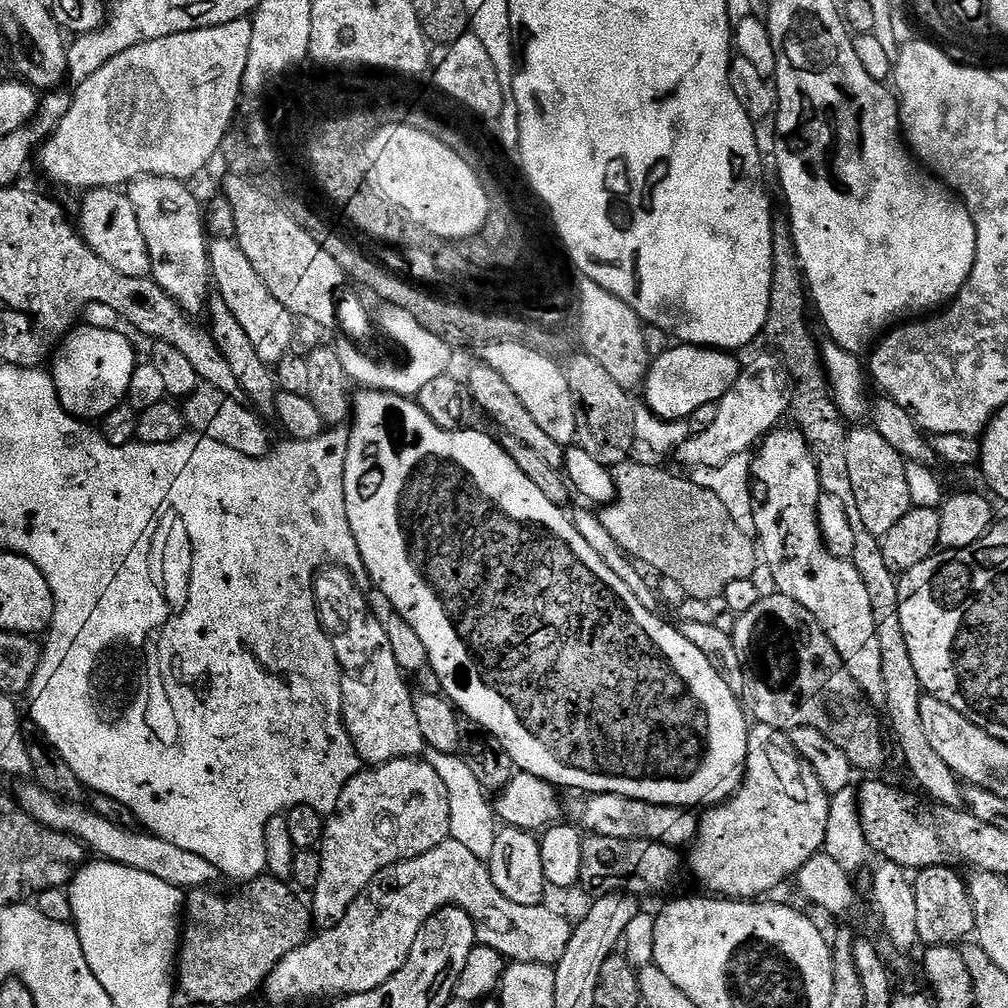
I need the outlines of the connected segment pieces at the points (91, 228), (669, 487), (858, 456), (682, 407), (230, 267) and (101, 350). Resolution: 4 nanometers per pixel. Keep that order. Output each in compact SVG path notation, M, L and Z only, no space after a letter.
M93 188L85 191L83 196L78 232L94 250L94 254L98 254L102 262L114 266L118 274L126 274L130 278L148 276L152 271L152 259L146 238L138 226L138 214L134 214L134 206L128 201L127 195L114 188Z
M629 458L624 463L615 465L614 477L616 497L612 503L608 504L599 513L599 517L602 526L606 526L606 530L610 530L614 542L618 542L618 546L623 552L631 556L633 561L639 562L645 569L653 568L661 577L674 578L683 587L687 597L706 601L715 601L717 598L723 597L724 591L731 583L739 579L753 579L757 575L755 572L756 560L758 564L758 548L754 543L753 537L747 532L738 530L738 526L734 526L734 518L730 518L730 514L726 511L726 506L722 506L721 500L714 494L710 494L710 490L698 486L687 475L675 476L674 473L667 472L664 468L655 468L652 464L639 464L636 458Z
M852 426L847 429L846 474L850 474L850 490L854 490L854 502L862 518L862 526L876 537L882 537L886 530L898 522L913 508L910 488L906 486L906 463L904 457L878 434L871 426Z
M680 344L669 347L666 354L655 357L648 368L648 375L642 385L643 403L647 404L654 415L664 420L687 421L698 410L698 406L707 404L719 405L720 400L734 386L734 382L740 377L741 361L736 361L731 351L718 348L698 348L695 344Z
M219 238L211 241L208 249L208 259L210 261L210 276L218 287L218 295L224 299L226 306L230 306L230 314L238 318L238 323L242 330L246 330L246 335L250 337L250 342L254 342L254 350L258 350L258 358L262 362L273 366L279 362L283 356L289 355L292 339L296 336L296 324L291 312L270 294L270 290L265 286L264 279L250 266L250 258L242 254L239 244L235 240L221 240Z
M76 326L55 349L50 360L50 365L52 364L50 375L56 387L60 405L76 419L99 422L106 414L110 414L110 410L114 410L114 406L125 403L130 390L130 378L136 369L138 357L132 349L131 342L122 333L123 331L120 330L111 332L110 330L94 330L87 326Z

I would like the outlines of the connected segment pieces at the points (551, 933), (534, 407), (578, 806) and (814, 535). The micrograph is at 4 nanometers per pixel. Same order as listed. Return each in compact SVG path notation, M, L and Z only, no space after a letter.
M449 838L426 854L415 856L413 860L401 860L399 864L384 869L371 884L361 890L358 898L354 898L346 914L335 926L316 934L320 936L313 935L302 946L298 946L298 950L286 954L278 966L274 966L262 987L263 995L268 995L276 1004L292 1004L295 1000L312 1000L315 996L343 998L374 990L388 981L395 972L402 970L414 946L414 938L418 938L418 930L422 930L424 923L439 908L449 906L461 908L470 914L479 945L490 947L513 963L555 966L572 937L571 921L551 912L542 904L521 906L506 898L506 894L494 886L494 878L490 878L487 863L462 846L462 842Z
M507 340L506 342L494 342L483 345L483 363L491 365L506 378L510 385L510 390L518 394L522 406L530 410L530 414L538 421L538 426L554 438L554 442L568 446L576 438L576 403L570 394L568 377L565 369L560 368L555 359L545 356L536 348L528 348L525 344L520 344L517 340Z
M597 792L576 799L580 800L572 800L569 804L567 801L567 815L569 812L569 814L573 816L569 817L588 834L610 838L622 838L623 840L657 840L658 842L675 848L691 845L697 839L696 834L699 828L699 819L693 813L685 809L675 808L671 804L651 804L650 802L642 802L634 798L619 796L613 792Z
M784 427L773 428L752 456L755 483L764 487L764 505L761 503L756 509L755 531L763 563L764 560L768 563L768 572L776 583L775 591L794 598L814 614L861 693L879 693L884 687L882 646L878 642L874 606L870 606L866 582L862 582L862 574L858 574L851 559L838 558L824 545L817 514L822 489L812 451L796 427Z

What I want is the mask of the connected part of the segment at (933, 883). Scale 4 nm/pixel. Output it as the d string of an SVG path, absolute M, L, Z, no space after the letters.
M939 864L915 873L914 899L918 906L918 938L921 945L956 946L967 941L976 931L976 915L965 877L956 872L959 871L955 867Z

